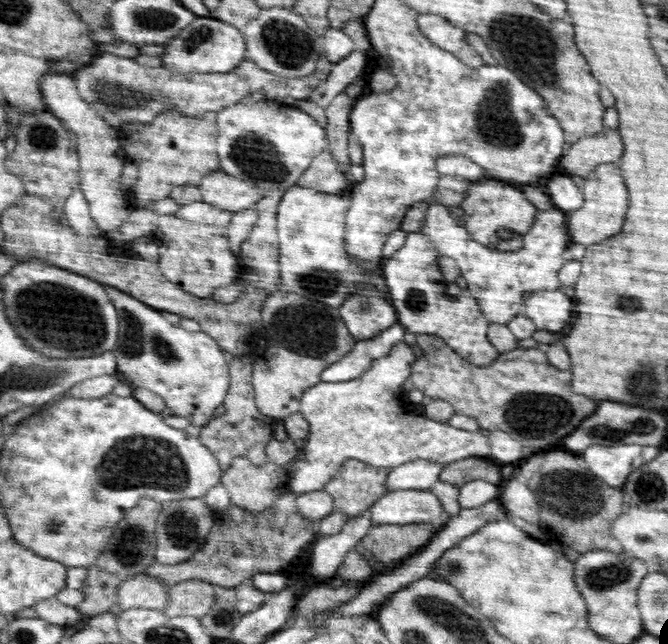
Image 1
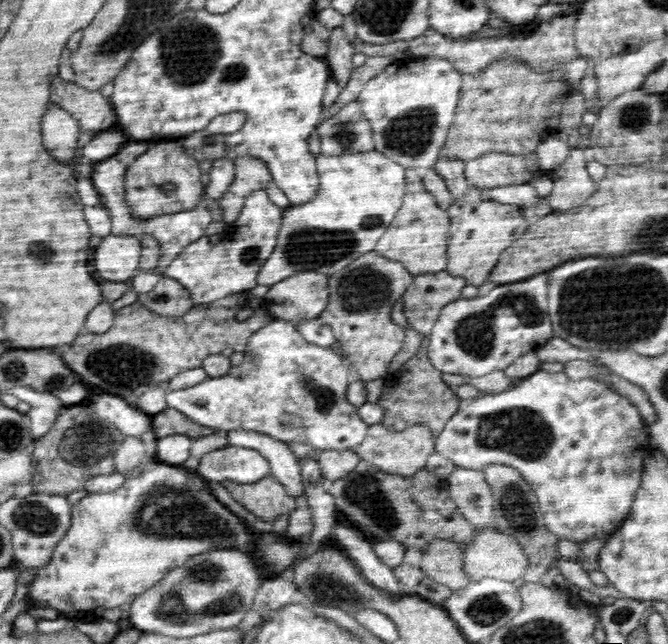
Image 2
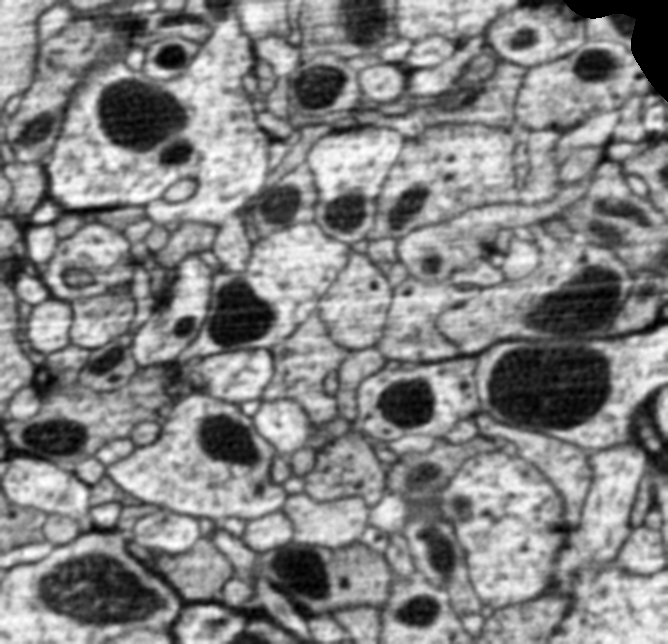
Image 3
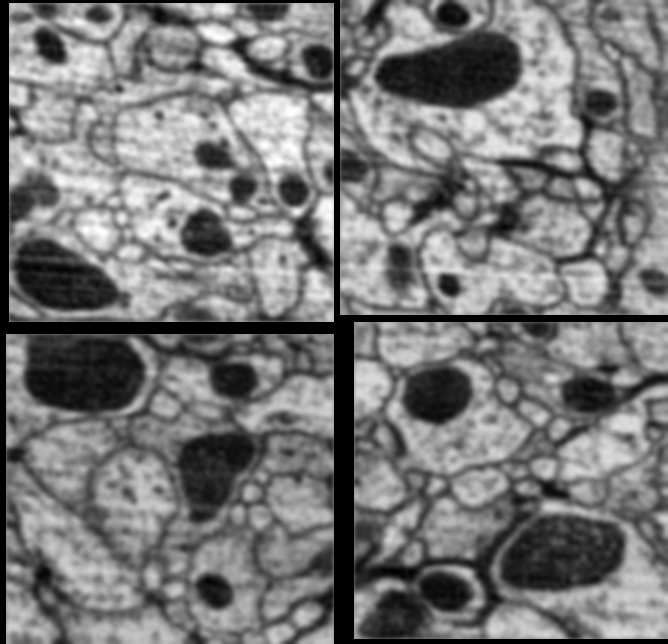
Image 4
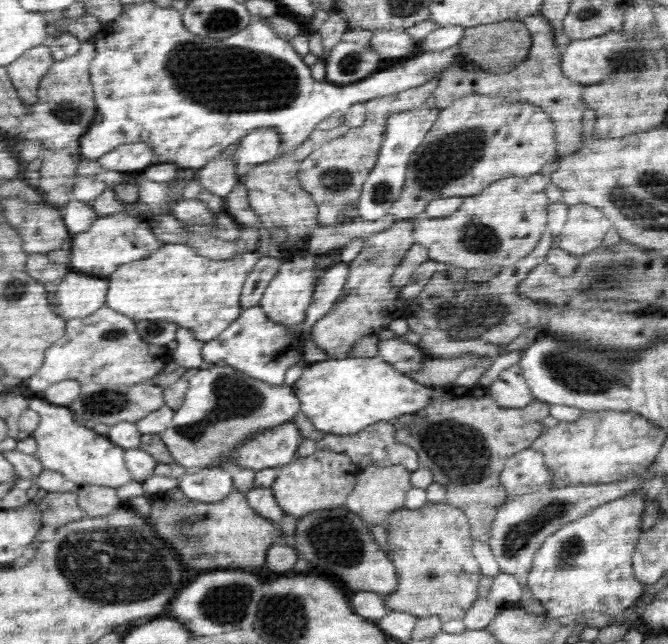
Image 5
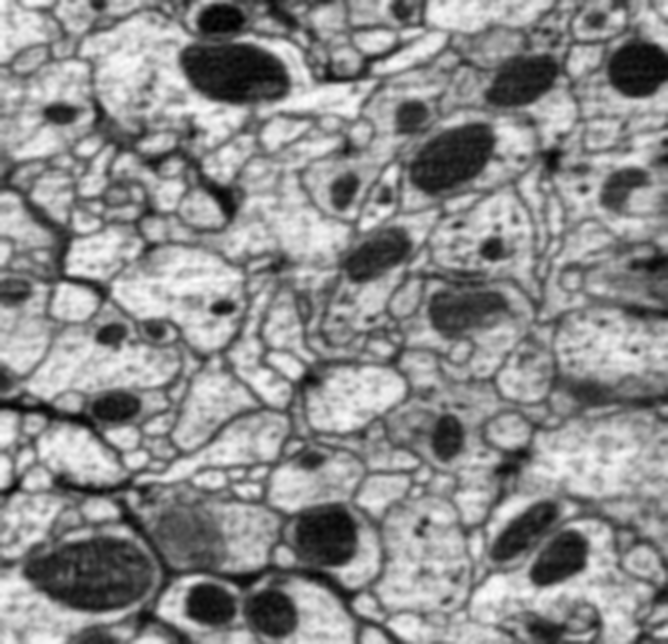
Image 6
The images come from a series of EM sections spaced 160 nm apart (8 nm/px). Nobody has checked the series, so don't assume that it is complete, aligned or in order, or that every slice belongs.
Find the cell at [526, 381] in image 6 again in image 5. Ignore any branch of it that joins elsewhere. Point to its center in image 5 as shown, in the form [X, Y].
[509, 391]

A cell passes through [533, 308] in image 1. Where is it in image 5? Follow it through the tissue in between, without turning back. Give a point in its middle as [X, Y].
[77, 296]

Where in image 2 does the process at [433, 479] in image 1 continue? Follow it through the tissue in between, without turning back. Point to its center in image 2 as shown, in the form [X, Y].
[285, 467]

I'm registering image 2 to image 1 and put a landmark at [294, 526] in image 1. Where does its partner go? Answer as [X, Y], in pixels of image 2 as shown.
[361, 490]

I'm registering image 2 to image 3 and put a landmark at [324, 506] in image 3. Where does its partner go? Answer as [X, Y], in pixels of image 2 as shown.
[389, 434]

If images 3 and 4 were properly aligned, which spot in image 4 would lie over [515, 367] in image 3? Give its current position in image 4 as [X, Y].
[115, 349]

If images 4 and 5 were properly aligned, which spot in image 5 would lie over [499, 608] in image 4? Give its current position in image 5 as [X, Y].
[187, 613]

